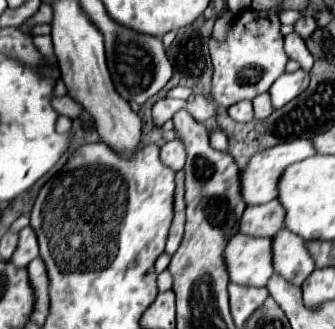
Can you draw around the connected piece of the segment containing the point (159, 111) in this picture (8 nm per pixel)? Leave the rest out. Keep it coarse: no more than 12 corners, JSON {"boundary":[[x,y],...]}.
{"boundary":[[175,99],[153,105],[153,123],[161,127],[179,111]]}

